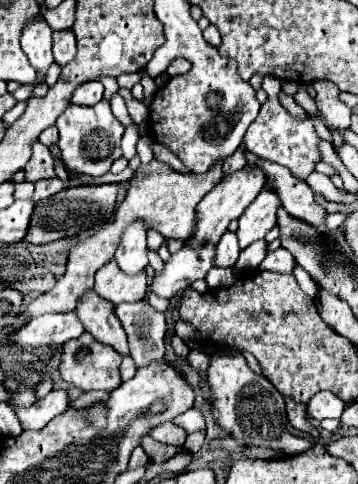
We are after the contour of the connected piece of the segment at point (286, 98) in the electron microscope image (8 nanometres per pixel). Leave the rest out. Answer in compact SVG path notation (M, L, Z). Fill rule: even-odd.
M281 93L279 95L279 99L281 99L281 105L287 109L287 113L289 115L293 115L293 117L297 117L297 119L305 119L307 117L307 113L305 113L305 109L291 97L291 95L285 95L285 93Z

